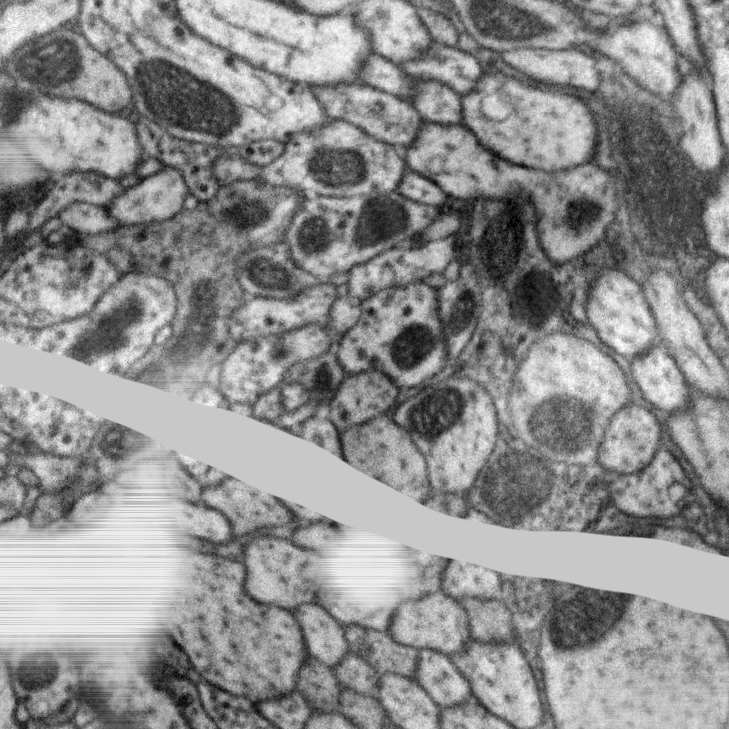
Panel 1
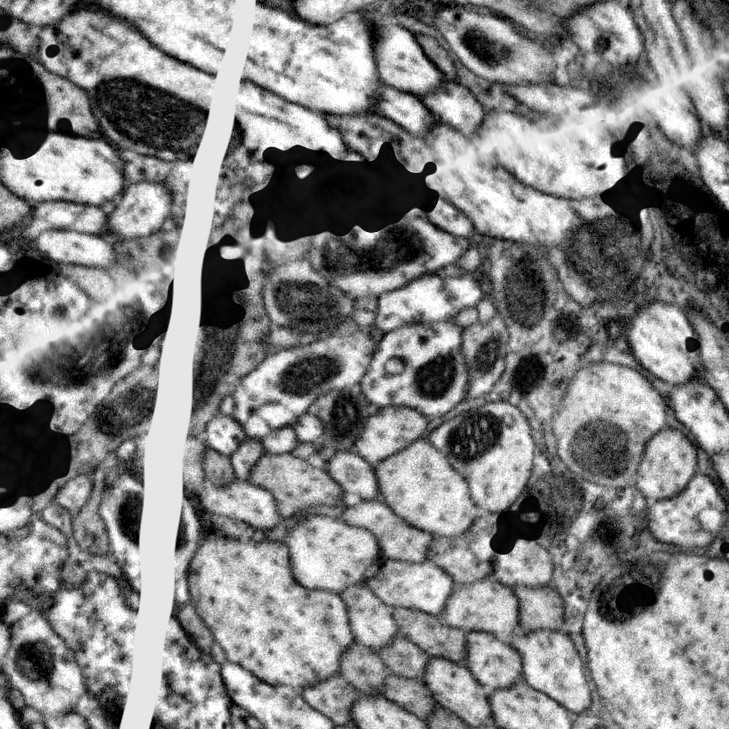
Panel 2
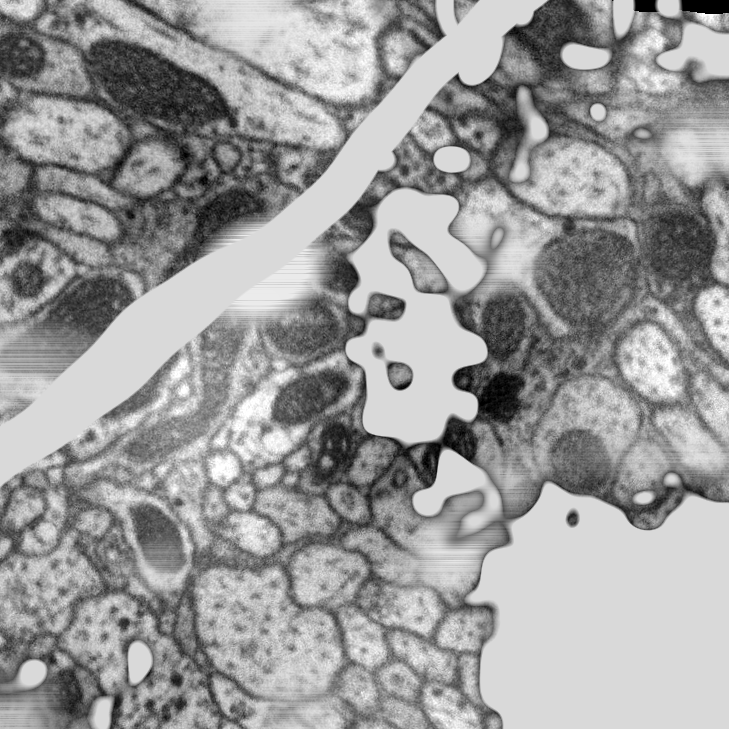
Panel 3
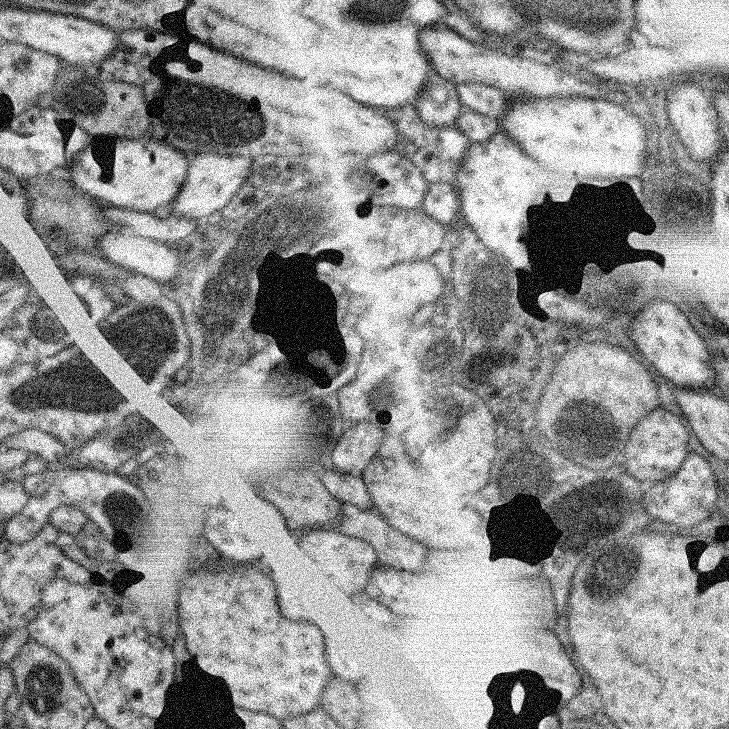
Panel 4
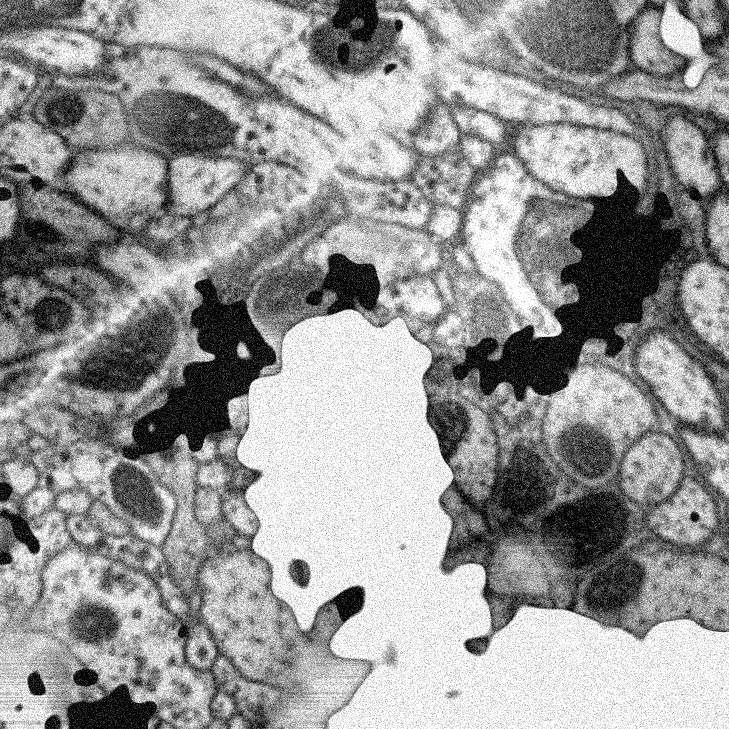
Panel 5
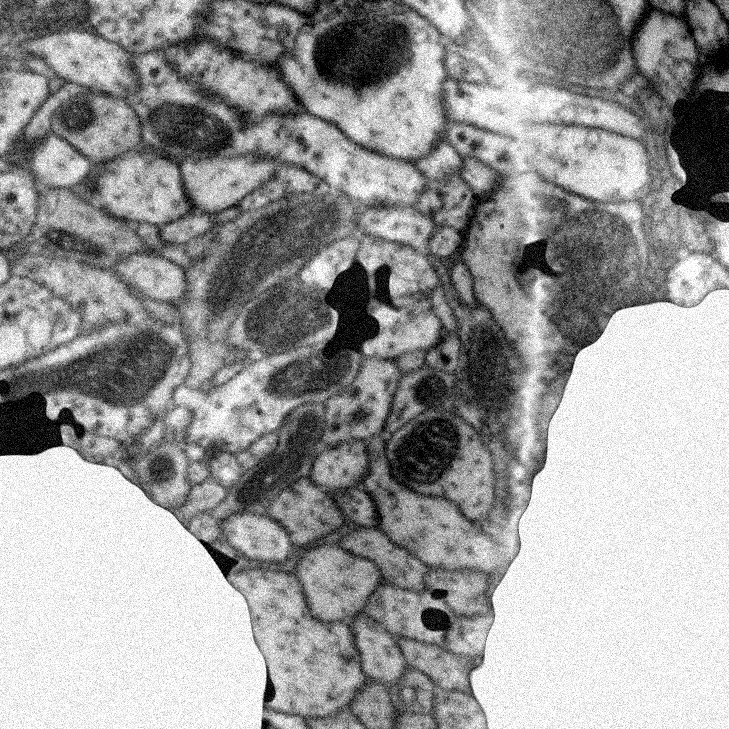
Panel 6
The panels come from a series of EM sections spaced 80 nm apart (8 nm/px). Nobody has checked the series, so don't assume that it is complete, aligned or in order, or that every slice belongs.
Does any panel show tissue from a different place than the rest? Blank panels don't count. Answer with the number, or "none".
none

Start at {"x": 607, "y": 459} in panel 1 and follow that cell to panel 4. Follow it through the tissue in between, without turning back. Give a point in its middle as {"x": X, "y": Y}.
{"x": 658, "y": 445}

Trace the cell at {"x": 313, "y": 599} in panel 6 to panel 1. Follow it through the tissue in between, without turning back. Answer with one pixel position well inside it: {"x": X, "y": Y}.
{"x": 281, "y": 575}

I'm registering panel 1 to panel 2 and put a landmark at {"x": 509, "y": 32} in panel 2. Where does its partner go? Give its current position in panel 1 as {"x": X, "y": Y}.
{"x": 519, "y": 0}

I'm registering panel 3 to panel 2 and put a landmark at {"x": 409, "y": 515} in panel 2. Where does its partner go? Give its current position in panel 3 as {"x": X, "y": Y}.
{"x": 390, "y": 534}

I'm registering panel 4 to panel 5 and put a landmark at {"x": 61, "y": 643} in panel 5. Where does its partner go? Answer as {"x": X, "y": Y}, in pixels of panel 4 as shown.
{"x": 54, "y": 662}

